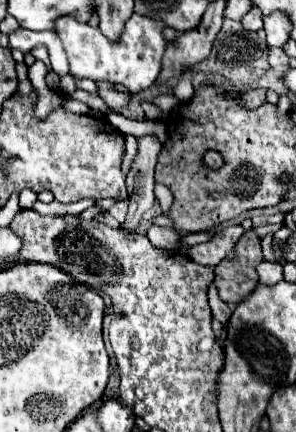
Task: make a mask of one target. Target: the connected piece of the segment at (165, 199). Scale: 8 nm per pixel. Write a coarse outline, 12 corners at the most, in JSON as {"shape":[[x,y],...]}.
{"shape":[[155,183],[154,194],[166,212],[172,204],[172,193],[164,185]]}

